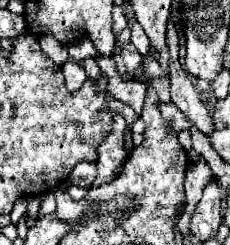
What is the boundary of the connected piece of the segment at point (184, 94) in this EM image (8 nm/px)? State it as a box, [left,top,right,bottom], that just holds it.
[167,19,213,135]

